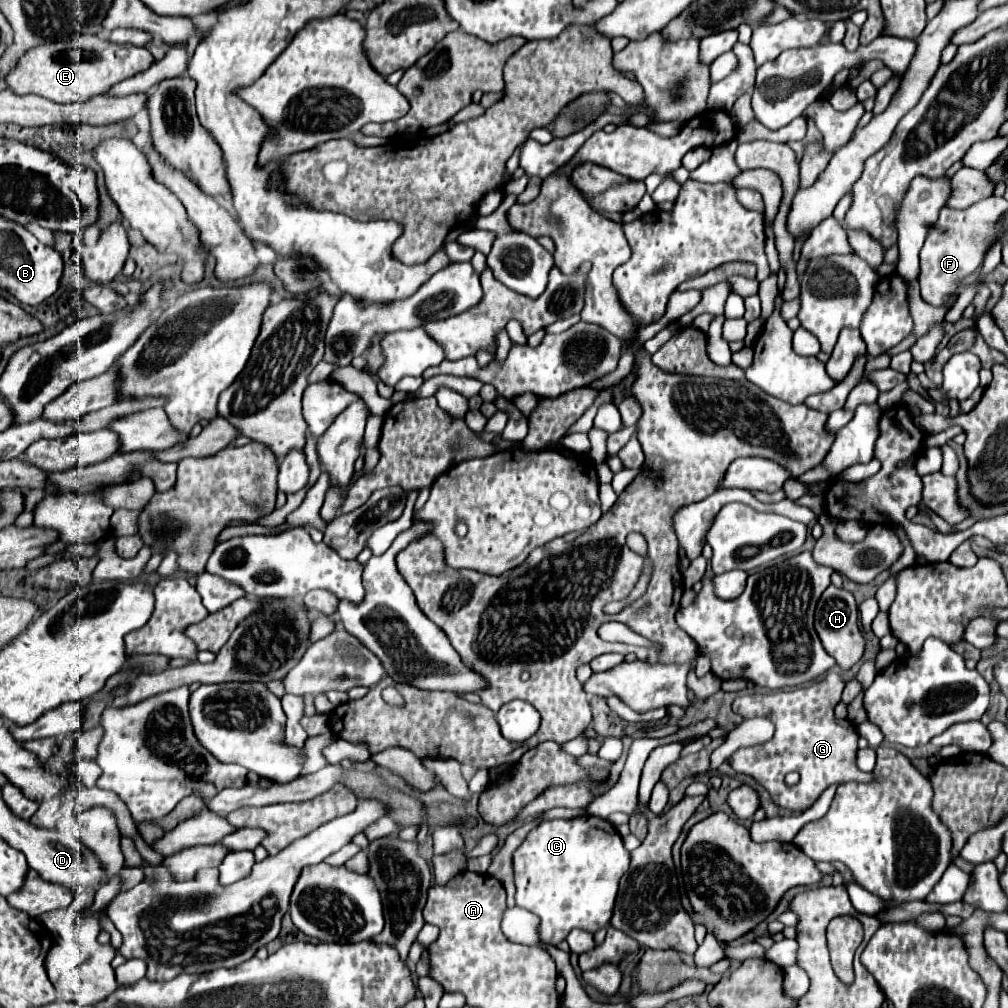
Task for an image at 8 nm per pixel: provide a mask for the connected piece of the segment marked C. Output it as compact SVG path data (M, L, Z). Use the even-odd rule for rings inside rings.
M580 816L572 820L550 820L534 828L520 848L514 852L514 880L516 880L516 906L540 916L540 938L548 944L560 944L572 928L590 934L606 928L612 918L618 882L628 872L630 854L622 844L616 828L596 816Z

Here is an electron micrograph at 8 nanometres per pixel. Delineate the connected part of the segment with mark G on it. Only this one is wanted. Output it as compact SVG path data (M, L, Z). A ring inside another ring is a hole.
M830 670L826 676L812 682L810 686L800 686L800 688L792 688L792 690L778 690L778 692L768 692L768 694L748 692L748 694L738 696L736 704L734 704L736 714L740 714L742 718L768 718L776 726L776 732L764 744L756 744L756 746L750 746L750 748L738 748L728 758L734 772L752 776L760 786L764 786L768 790L770 798L776 806L782 806L782 808L788 808L788 810L794 810L794 812L808 810L818 800L818 796L832 784L872 782L874 774L862 772L856 766L856 750L858 750L858 746L856 746L856 742L858 742L856 726L850 720L840 720L840 718L834 716L834 708L840 702L844 686L846 686L846 680L844 680L842 672ZM788 772L800 774L800 782L796 786L788 786L784 782Z

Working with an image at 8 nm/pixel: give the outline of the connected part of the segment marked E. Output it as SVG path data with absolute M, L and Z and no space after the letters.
M78 34L66 42L46 42L30 48L4 76L14 94L38 94L52 102L84 102L104 94L112 84L146 70L154 62L146 48L114 44L94 34Z

